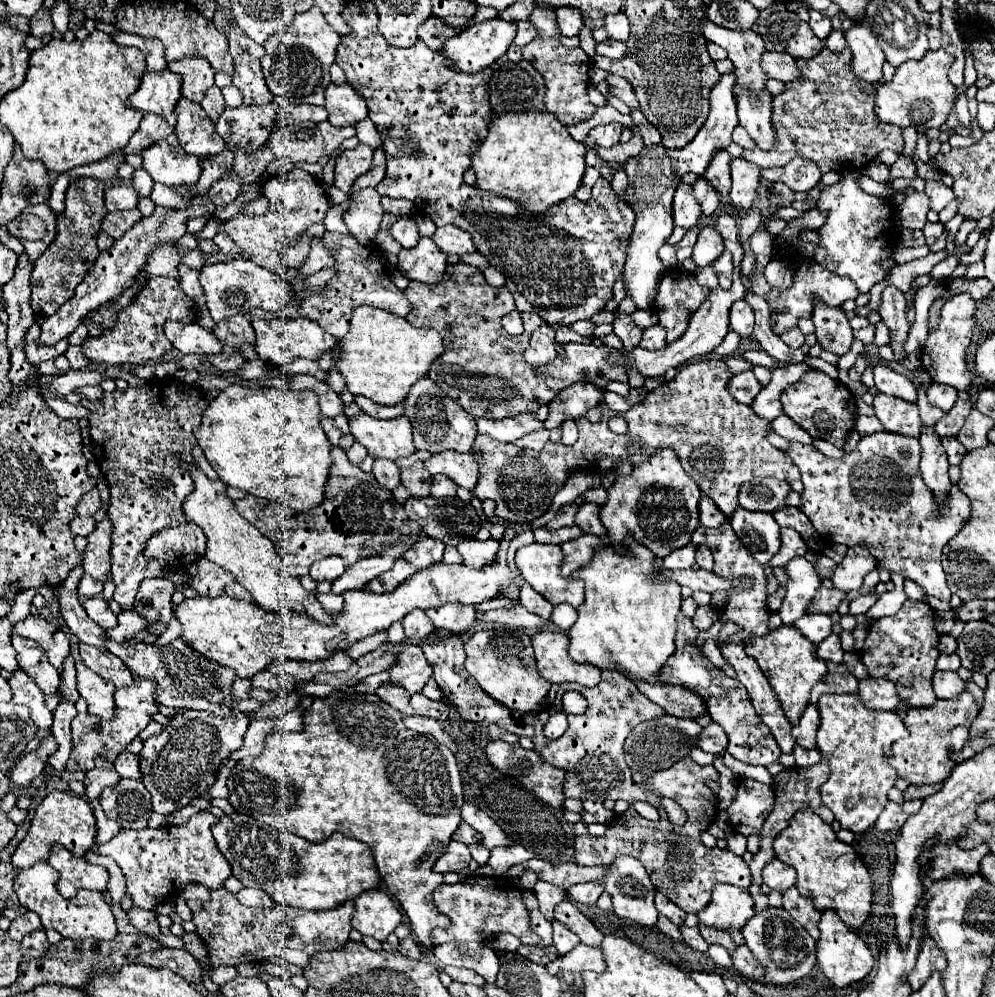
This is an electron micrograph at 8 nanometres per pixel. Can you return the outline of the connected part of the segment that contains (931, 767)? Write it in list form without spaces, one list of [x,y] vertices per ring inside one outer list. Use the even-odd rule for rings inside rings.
[[[963,691],[959,697],[953,699],[937,699],[933,707],[909,709],[905,715],[909,737],[893,745],[893,755],[889,757],[889,765],[895,767],[901,779],[915,785],[945,781],[955,767],[955,761],[951,761],[949,751],[959,751],[967,743],[969,727],[975,721],[977,713],[979,707],[967,691]]]

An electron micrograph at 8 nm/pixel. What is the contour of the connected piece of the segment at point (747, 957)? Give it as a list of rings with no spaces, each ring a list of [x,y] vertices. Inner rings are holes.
[[[747,945],[737,947],[737,951],[731,955],[733,963],[735,963],[735,971],[747,979],[755,979],[761,981],[763,977],[763,967],[755,961],[755,957],[751,955],[751,951],[747,949]]]

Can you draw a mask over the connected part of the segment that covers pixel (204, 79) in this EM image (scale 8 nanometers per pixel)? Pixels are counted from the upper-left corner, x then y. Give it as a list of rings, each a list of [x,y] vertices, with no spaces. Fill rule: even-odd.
[[[185,57],[179,61],[171,61],[167,65],[171,71],[183,77],[183,97],[195,103],[201,103],[205,91],[213,85],[215,69],[211,69],[205,57]]]

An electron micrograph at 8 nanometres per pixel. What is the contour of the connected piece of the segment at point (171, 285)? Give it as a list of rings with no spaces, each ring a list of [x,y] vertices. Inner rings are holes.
[[[151,277],[145,285],[145,289],[135,297],[131,303],[131,309],[123,311],[119,315],[119,325],[115,331],[105,331],[103,337],[87,337],[81,343],[83,353],[93,363],[105,363],[105,365],[143,365],[147,361],[155,361],[161,355],[165,355],[171,349],[171,343],[167,341],[163,333],[163,323],[167,319],[193,323],[197,319],[197,307],[189,297],[185,297],[183,289],[177,285],[175,279],[167,277]]]

